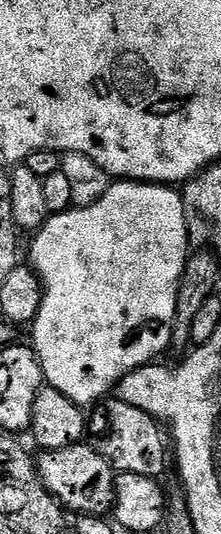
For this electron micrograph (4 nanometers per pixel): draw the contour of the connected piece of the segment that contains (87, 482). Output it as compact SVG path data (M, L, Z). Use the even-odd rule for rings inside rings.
M91 444L45 450L39 455L38 469L44 486L60 501L65 511L73 515L104 516L116 505L117 471Z

